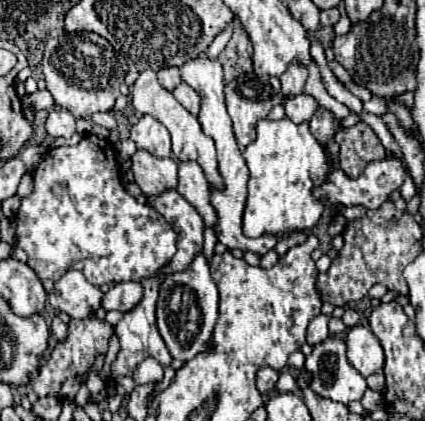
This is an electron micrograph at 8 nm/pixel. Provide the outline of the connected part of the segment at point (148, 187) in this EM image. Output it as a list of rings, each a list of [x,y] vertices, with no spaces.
[[[144,150],[132,156],[132,174],[146,196],[160,196],[178,186],[178,162],[174,158],[156,158]]]

